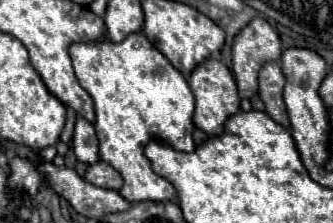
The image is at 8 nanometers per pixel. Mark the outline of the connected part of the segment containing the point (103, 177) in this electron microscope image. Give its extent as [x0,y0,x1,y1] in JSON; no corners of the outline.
[85,161,123,191]

